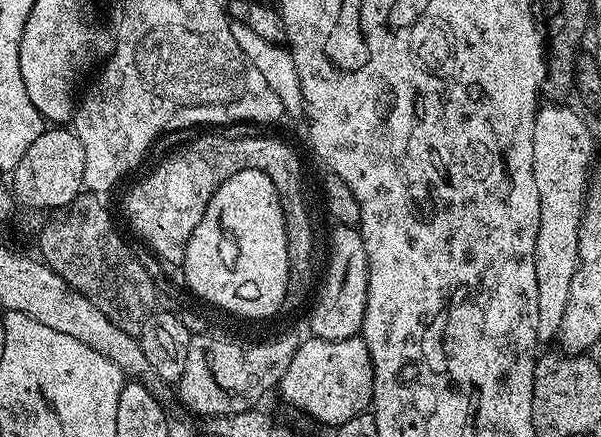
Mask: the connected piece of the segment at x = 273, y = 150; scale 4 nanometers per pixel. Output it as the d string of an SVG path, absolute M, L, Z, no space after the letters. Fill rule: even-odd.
M198 134L197 139L168 152L170 155L150 175L134 182L129 208L123 214L129 227L169 263L184 264L187 241L203 217L215 189L243 169L259 169L275 181L285 214L289 271L315 269L313 259L313 219L305 200L305 171L301 159L281 139L253 135L250 139L228 139L225 135Z

